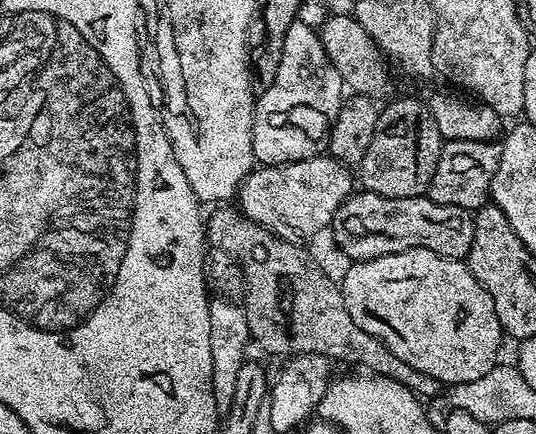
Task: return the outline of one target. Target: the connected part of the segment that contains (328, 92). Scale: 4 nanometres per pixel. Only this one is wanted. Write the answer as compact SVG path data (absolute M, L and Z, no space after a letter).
M298 21L284 32L284 52L280 56L280 68L276 68L276 80L267 90L257 95L254 104L254 127L252 128L252 148L255 159L264 166L279 166L285 162L295 162L305 158L315 158L327 149L330 129L340 112L344 101L344 87L340 72L332 68L324 52L318 30Z

